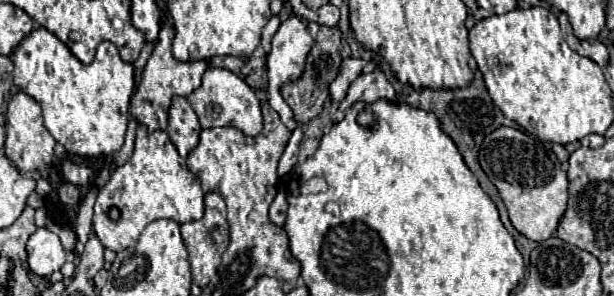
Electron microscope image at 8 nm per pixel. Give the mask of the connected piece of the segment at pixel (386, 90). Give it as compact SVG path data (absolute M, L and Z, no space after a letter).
M374 70L370 74L360 74L348 88L348 94L346 98L340 102L338 106L338 112L332 116L332 122L340 122L344 118L344 112L356 104L356 102L366 102L366 104L372 104L376 100L394 100L396 98L396 92L394 88L390 86L390 82L386 80L386 76L382 74L382 70Z

